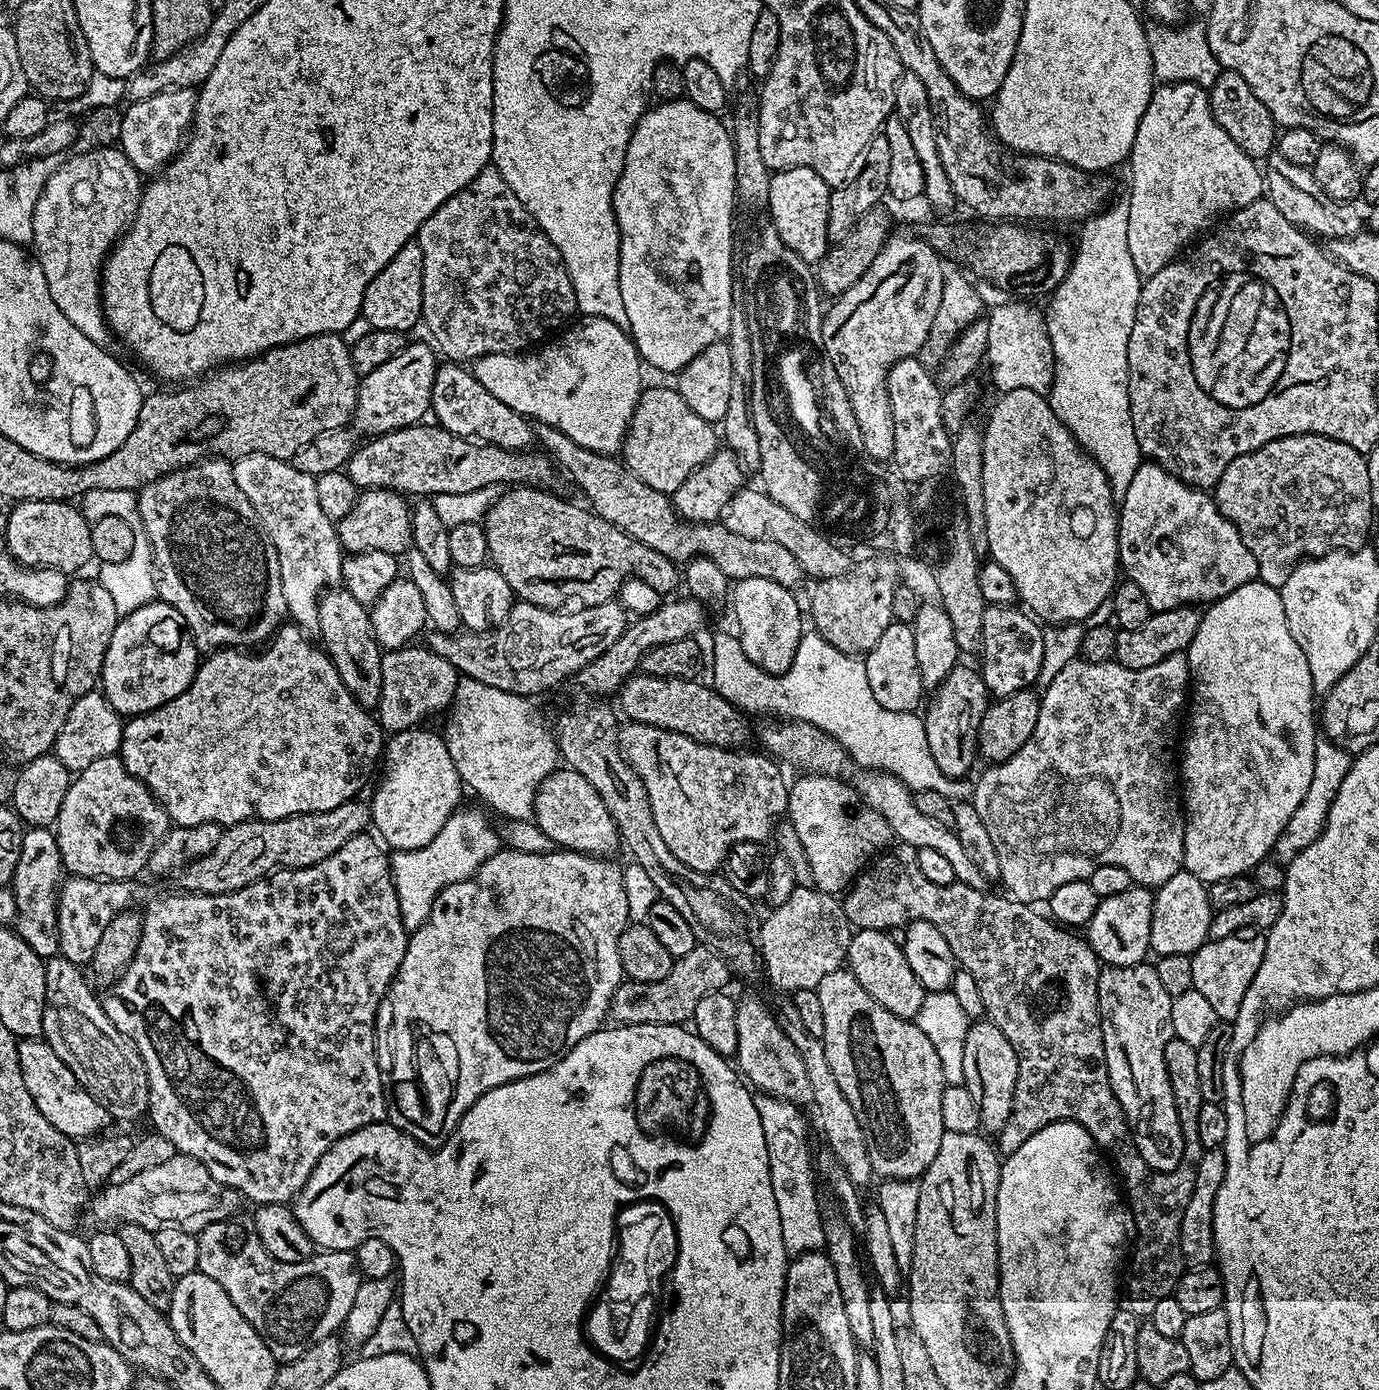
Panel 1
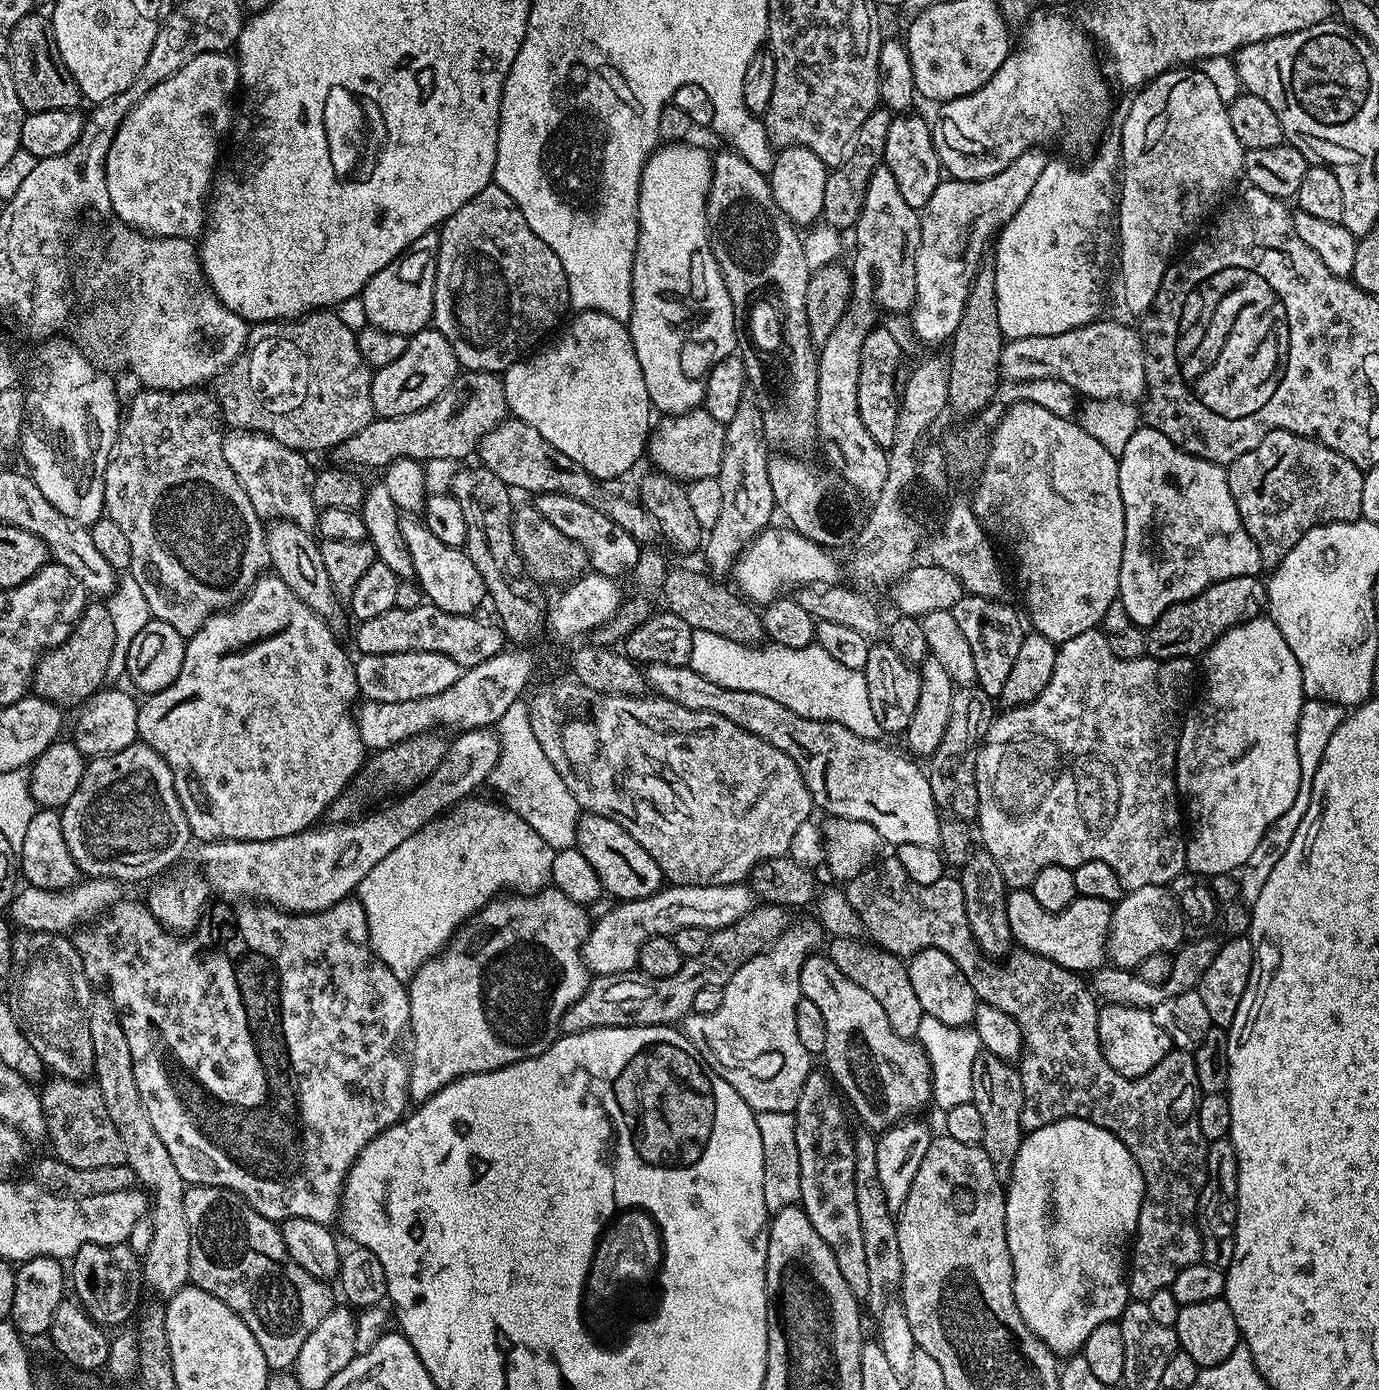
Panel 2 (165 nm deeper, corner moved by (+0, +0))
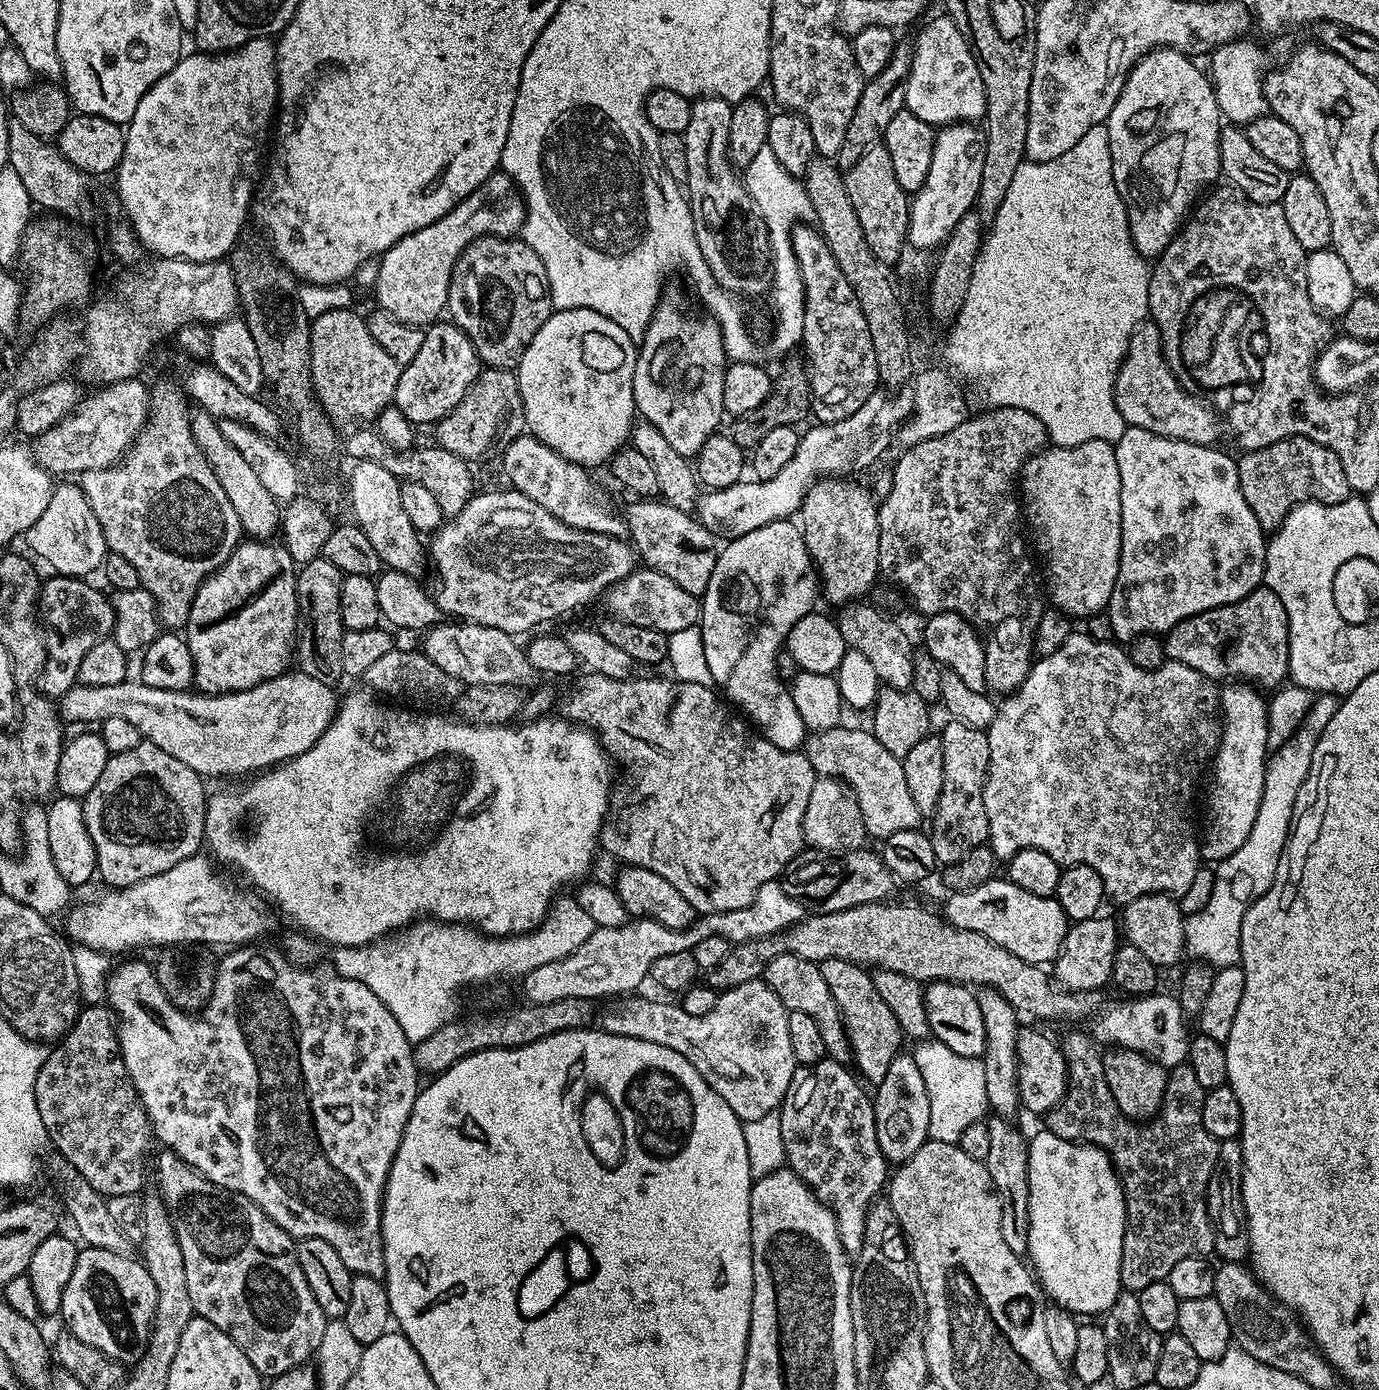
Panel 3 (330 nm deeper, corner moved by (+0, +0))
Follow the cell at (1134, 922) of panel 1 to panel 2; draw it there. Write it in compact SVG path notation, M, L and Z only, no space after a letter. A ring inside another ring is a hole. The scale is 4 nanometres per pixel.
M1028 888L1009 891L1006 897L1012 939L1023 951L1050 958L1058 966L1077 974L1091 974L1097 968L1105 967L1113 909L1109 901L1077 896L1070 906L1051 912L1038 906L1038 898L1034 898Z

